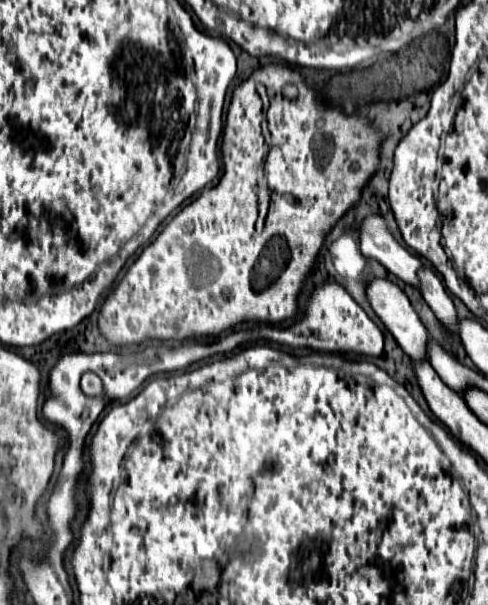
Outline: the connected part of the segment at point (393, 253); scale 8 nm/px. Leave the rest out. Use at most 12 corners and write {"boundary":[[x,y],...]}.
{"boundary":[[383,216],[361,224],[361,252],[417,288],[423,262],[395,242]]}

